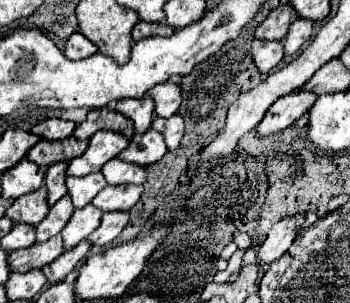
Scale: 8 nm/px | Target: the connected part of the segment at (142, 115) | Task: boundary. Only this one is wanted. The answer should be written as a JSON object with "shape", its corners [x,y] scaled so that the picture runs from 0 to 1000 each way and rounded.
{"shape":[[[411,317],[411,323],[354,323],[354,330],[331,337],[331,363],[383,403],[383,429],[394,442],[411,442],[429,422],[429,409],[434,409],[440,337],[434,337],[429,317]]]}

